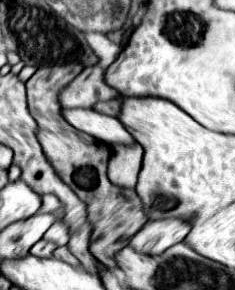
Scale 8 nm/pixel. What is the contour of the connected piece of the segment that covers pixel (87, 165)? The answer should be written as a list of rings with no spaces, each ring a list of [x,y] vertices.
[[[44,66],[38,68],[36,74],[26,82],[28,90],[28,106],[32,116],[38,122],[36,138],[44,150],[44,156],[60,176],[64,184],[72,188],[72,192],[86,202],[88,206],[88,222],[92,224],[92,238],[90,238],[90,252],[96,260],[100,260],[104,266],[120,274],[120,268],[116,264],[116,254],[130,244],[134,234],[148,222],[142,202],[134,188],[120,188],[112,184],[106,176],[108,160],[112,154],[112,148],[98,142],[90,134],[84,134],[76,128],[72,128],[66,118],[62,116],[60,106],[60,92],[80,74],[82,70],[74,70],[68,66]]]

